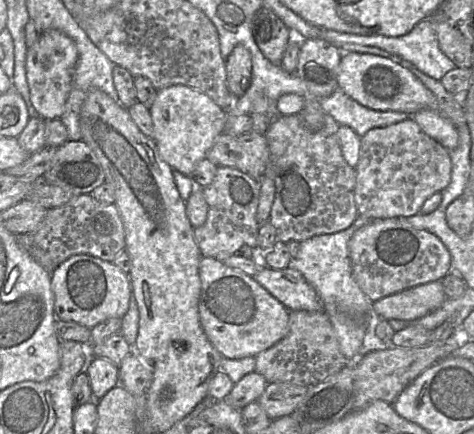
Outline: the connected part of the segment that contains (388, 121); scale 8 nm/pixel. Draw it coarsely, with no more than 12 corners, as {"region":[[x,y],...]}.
{"region":[[341,90],[319,99],[323,111],[360,137],[401,122],[404,112],[363,106]]}

